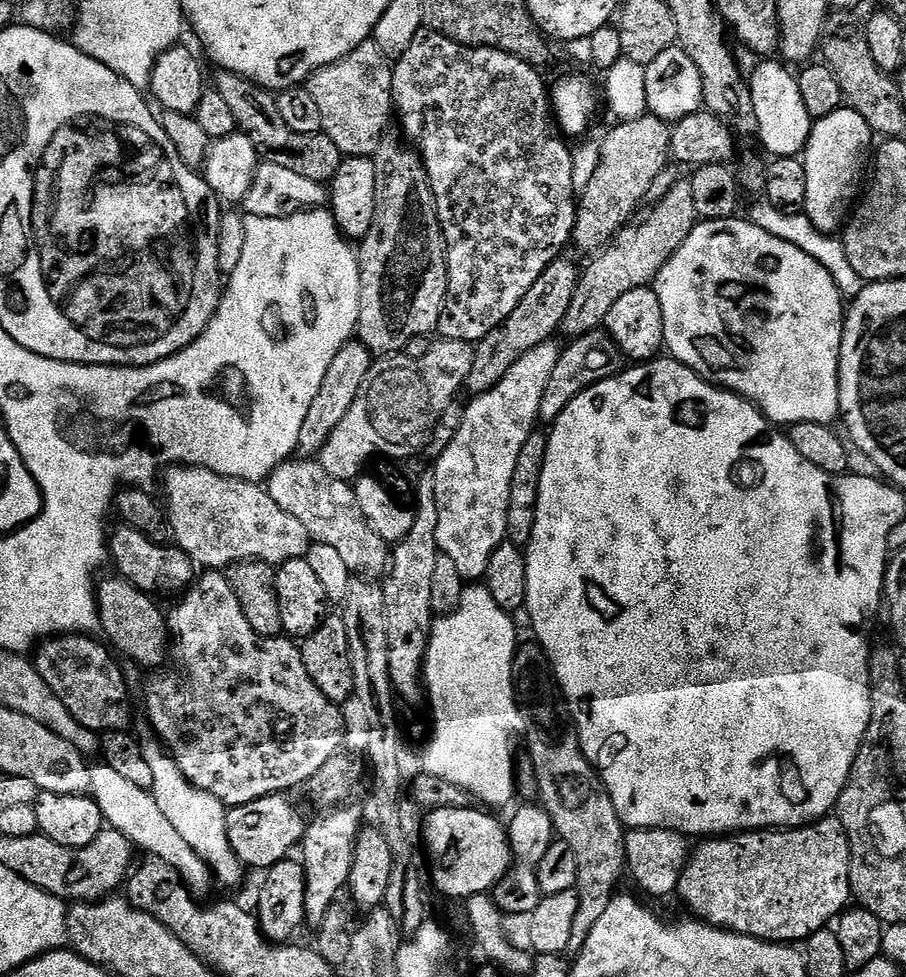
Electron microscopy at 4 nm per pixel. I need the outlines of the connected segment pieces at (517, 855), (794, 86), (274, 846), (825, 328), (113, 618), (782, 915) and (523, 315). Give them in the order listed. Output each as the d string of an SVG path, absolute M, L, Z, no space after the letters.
M520 808L512 816L512 821L507 821L508 840L512 843L512 858L514 866L509 868L506 875L497 882L490 895L502 913L509 917L527 917L538 906L540 897L540 884L536 881L536 869L540 867L542 858L546 858L548 848L554 842L552 820L548 813L536 808Z
M772 58L765 59L750 75L756 136L761 146L769 152L769 157L800 156L808 144L814 119L802 102L797 77L788 73L789 69L783 63L775 64L774 61Z
M284 794L260 797L257 801L238 805L237 808L228 808L226 834L230 838L234 854L245 869L267 870L278 862L289 859L295 853L292 851L301 847L306 819L304 820L303 814L287 800L288 798Z
M740 219L700 220L694 226L690 238L682 242L674 258L670 258L670 262L666 262L666 266L662 266L662 270L656 276L654 287L658 294L658 302L662 302L664 348L667 355L671 359L682 362L690 370L694 370L703 380L708 380L714 385L735 392L737 396L753 401L773 425L791 426L798 422L832 424L840 416L840 347L846 315L845 296L835 284L830 270L821 261L816 261L798 246L767 233L766 230L762 230L761 226L752 224L750 219Z
M112 574L109 580L101 579L96 589L100 625L103 632L108 634L111 647L121 657L129 656L134 663L144 668L156 668L170 656L170 620L166 612L152 600L155 599L149 593L119 574Z
M825 818L809 824L803 828L786 828L783 830L757 830L754 832L741 832L729 834L723 838L708 838L703 841L700 849L693 851L688 857L688 865L680 879L678 896L684 899L691 915L713 928L722 928L726 932L737 932L743 936L752 936L755 940L771 940L773 942L796 942L792 940L807 941L814 933L827 929L849 907L853 899L852 883L850 882L850 866L852 865L852 851L848 845L848 835L844 833L842 822L838 818Z
M567 258L550 262L550 266L542 270L542 278L538 278L538 282L530 286L526 298L518 302L514 314L510 314L510 318L506 318L502 326L490 330L490 334L486 334L486 338L475 345L474 366L470 366L470 374L464 383L464 388L472 391L473 397L494 390L494 386L498 386L498 382L506 378L506 370L510 370L510 366L514 366L514 362L518 362L522 354L534 350L534 346L545 344L557 335L555 332L559 333L563 329L566 310L570 310L580 273L581 269L576 268L575 262Z

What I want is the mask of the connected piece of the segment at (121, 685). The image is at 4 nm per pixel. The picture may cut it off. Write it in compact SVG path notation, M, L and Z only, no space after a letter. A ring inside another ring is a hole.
M61 634L45 639L35 649L34 663L54 694L58 694L58 698L62 698L69 710L75 712L92 732L122 732L132 720L128 680L120 669L121 661L113 655L109 645L99 644L96 638L92 634Z

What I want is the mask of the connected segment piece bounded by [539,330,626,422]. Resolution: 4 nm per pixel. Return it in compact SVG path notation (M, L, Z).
M607 330L582 334L569 339L567 343L568 345L565 343L560 349L558 366L554 366L553 372L550 373L550 382L546 382L546 394L542 394L539 415L541 421L556 420L558 414L562 414L562 410L566 410L566 406L570 406L570 402L574 402L574 398L578 398L578 394L582 394L582 390L603 380L609 380L617 372L625 371L626 368L626 358L622 354L618 342L614 342L614 338L610 338Z

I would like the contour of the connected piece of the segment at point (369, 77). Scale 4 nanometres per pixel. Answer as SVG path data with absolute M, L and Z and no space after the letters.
M373 42L358 46L346 58L338 58L325 68L319 68L313 72L306 81L306 86L310 94L314 94L314 102L318 102L318 111L322 114L322 132L323 135L338 146L338 150L345 157L350 156L369 156L376 155L380 148L380 141L385 139L386 132L384 127L388 124L388 119L393 119L394 105L392 102L392 70L393 65L390 60L380 52L379 46Z

